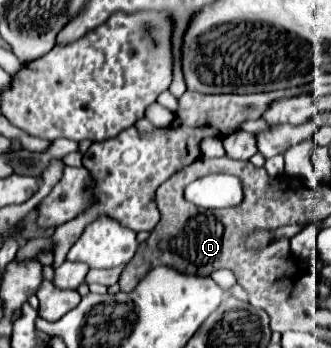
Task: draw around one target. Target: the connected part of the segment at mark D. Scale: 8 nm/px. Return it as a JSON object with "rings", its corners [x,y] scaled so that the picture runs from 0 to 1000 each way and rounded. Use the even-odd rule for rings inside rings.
{"rings":[[[686,448],[644,460],[601,454],[474,540],[474,598],[486,609],[486,632],[456,661],[450,684],[420,701],[402,747],[390,747],[390,759],[372,770],[360,793],[366,839],[396,839],[414,810],[468,764],[517,764],[553,787],[595,793],[631,793],[656,770],[692,770],[752,845],[807,828],[849,828],[903,793],[903,776],[879,770],[897,759],[873,718],[873,690],[861,684],[776,724],[728,713],[728,678],[740,678],[746,661],[843,655],[861,644],[921,649],[934,638],[909,580],[897,511],[861,500],[819,511],[801,483],[770,483],[752,460],[704,460]],[[631,494],[698,494],[728,506],[728,529],[740,529],[734,580],[698,603],[613,603],[589,586],[571,586],[553,563],[553,523],[583,523]]]}

